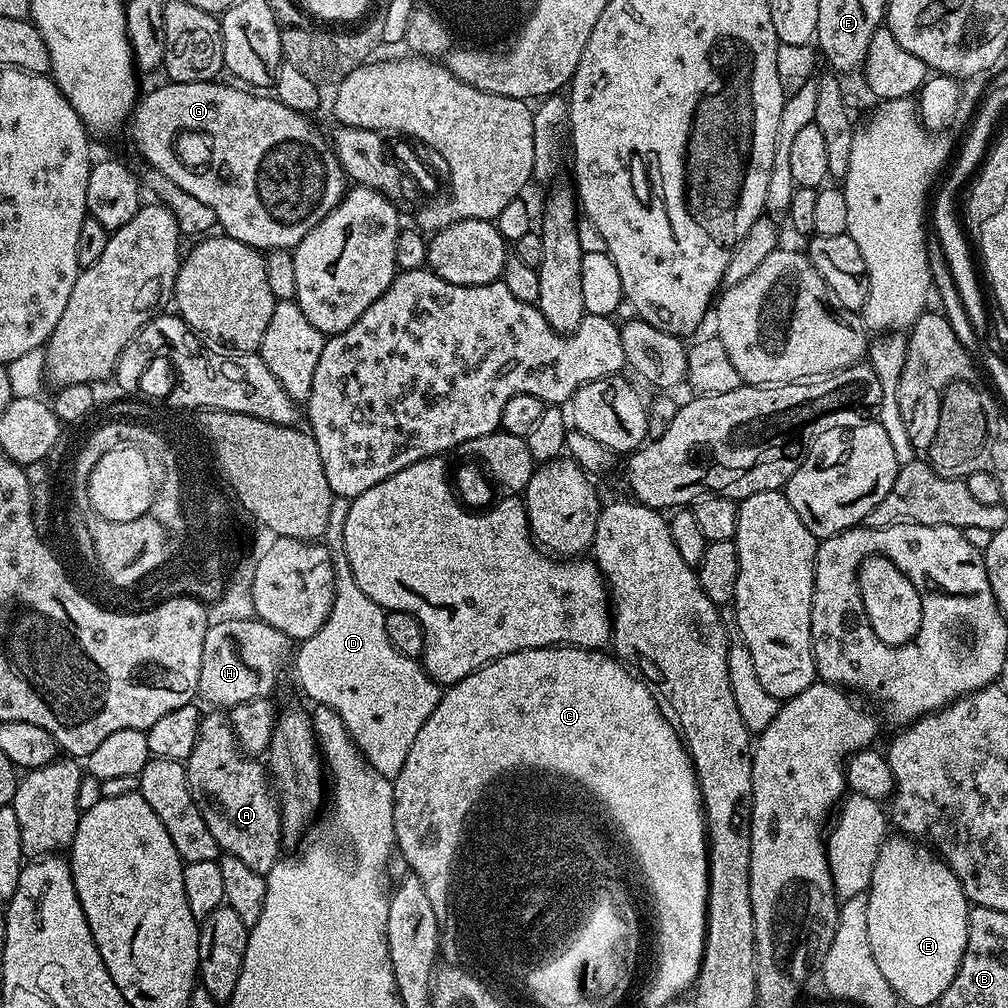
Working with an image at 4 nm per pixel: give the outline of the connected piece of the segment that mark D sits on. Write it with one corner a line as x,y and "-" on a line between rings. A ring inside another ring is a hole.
336,538
327,549
334,566
334,602
322,630
295,649
296,680
313,705
334,710
342,718
368,764
395,781
414,738
418,738
418,730
434,714
442,688
426,675
419,659
394,650
390,638
386,638
385,609
366,598
354,582
343,539

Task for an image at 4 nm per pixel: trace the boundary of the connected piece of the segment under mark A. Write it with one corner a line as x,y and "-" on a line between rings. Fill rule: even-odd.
212,710
203,717
198,730
198,738
194,750
188,756
192,763
192,783
190,790
196,788
194,802
200,800
198,810
205,820
206,826
212,824
210,834
216,832
214,838
218,842
221,853
233,856
246,862
250,870
266,874
281,859
280,844
280,809
273,789
263,783
266,772
256,772
256,768
244,768
244,772
236,772
236,776
228,776
228,756
232,756
232,745
236,736
232,733
229,717
223,711

